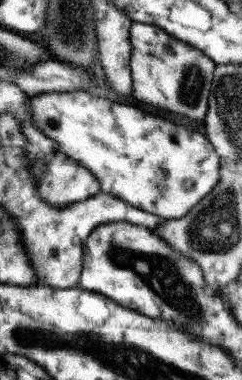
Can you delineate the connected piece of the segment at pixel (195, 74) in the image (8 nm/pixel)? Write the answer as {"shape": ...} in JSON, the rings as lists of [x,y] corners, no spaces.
{"shape":[[[131,22],[129,28],[131,95],[135,101],[155,111],[185,115],[203,121],[214,63],[202,51],[167,35],[162,29],[146,23]]]}

